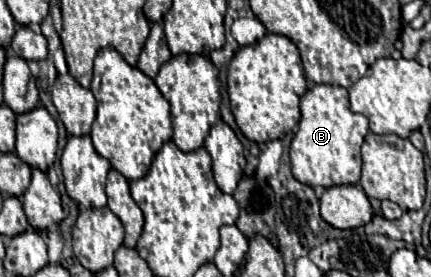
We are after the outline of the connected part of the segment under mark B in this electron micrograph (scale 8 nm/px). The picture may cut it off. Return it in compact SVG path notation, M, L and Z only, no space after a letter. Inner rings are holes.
M316 84L300 100L300 130L290 146L292 174L306 186L352 186L360 182L360 146L368 132L368 120L350 110L348 90L340 86Z

